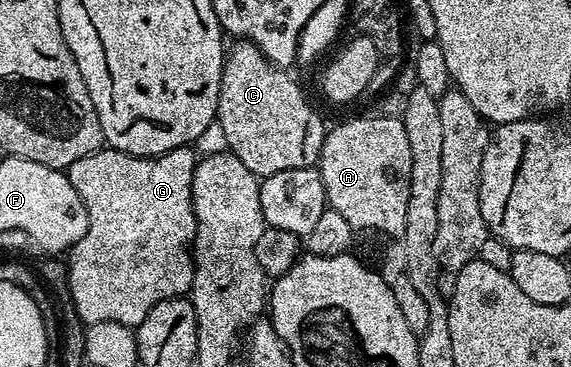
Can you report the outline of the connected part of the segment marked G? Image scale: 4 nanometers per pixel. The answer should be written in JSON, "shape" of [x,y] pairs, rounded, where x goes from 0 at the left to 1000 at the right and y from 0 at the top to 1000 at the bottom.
{"shape":[[[182,398],[173,411],[156,420],[149,431],[135,431],[116,458],[117,482],[135,518],[142,550],[152,575],[152,624],[149,649],[135,659],[116,700],[117,744],[121,747],[121,790],[124,793],[123,837],[131,837],[135,858],[145,869],[147,886],[170,877],[212,877],[222,894],[242,894],[247,877],[254,877],[254,856],[275,834],[275,823],[299,817],[306,807],[326,809],[335,793],[338,747],[342,744],[342,711],[338,706],[338,668],[342,659],[342,575],[335,559],[335,510],[338,507],[338,463],[345,444],[345,414],[340,401],[305,403],[287,425],[228,425],[224,414],[208,414],[205,406]]]}

